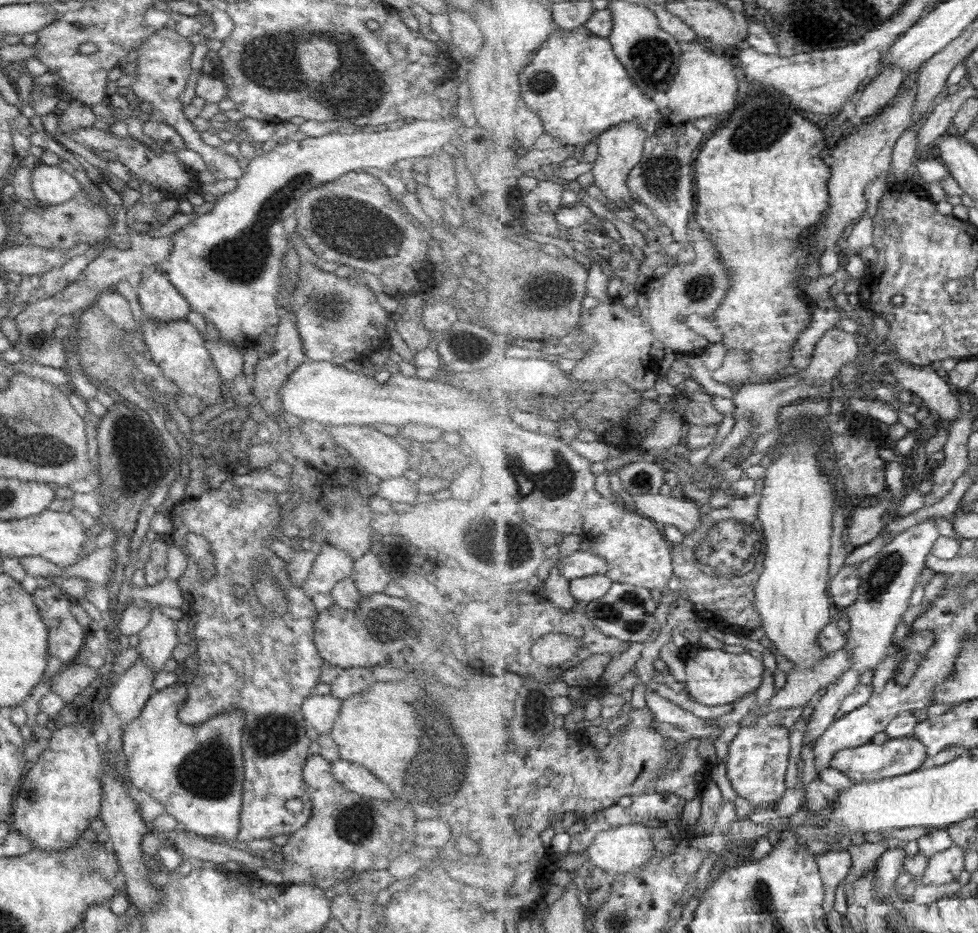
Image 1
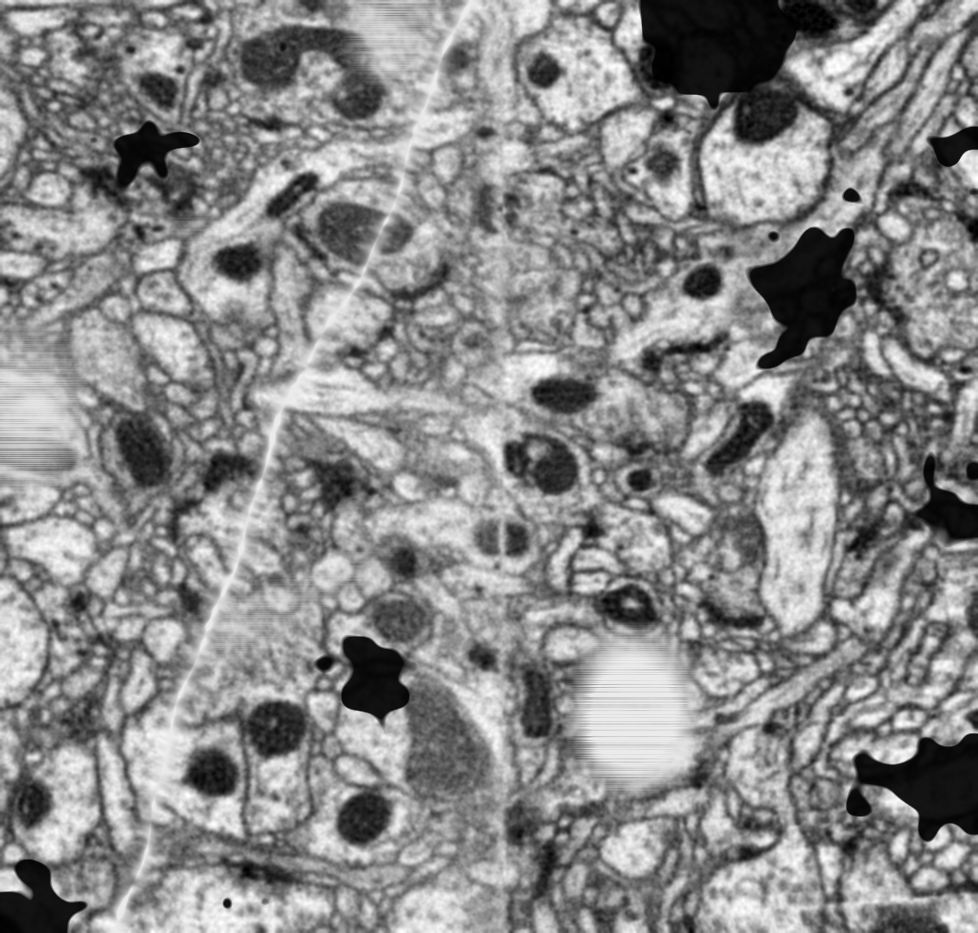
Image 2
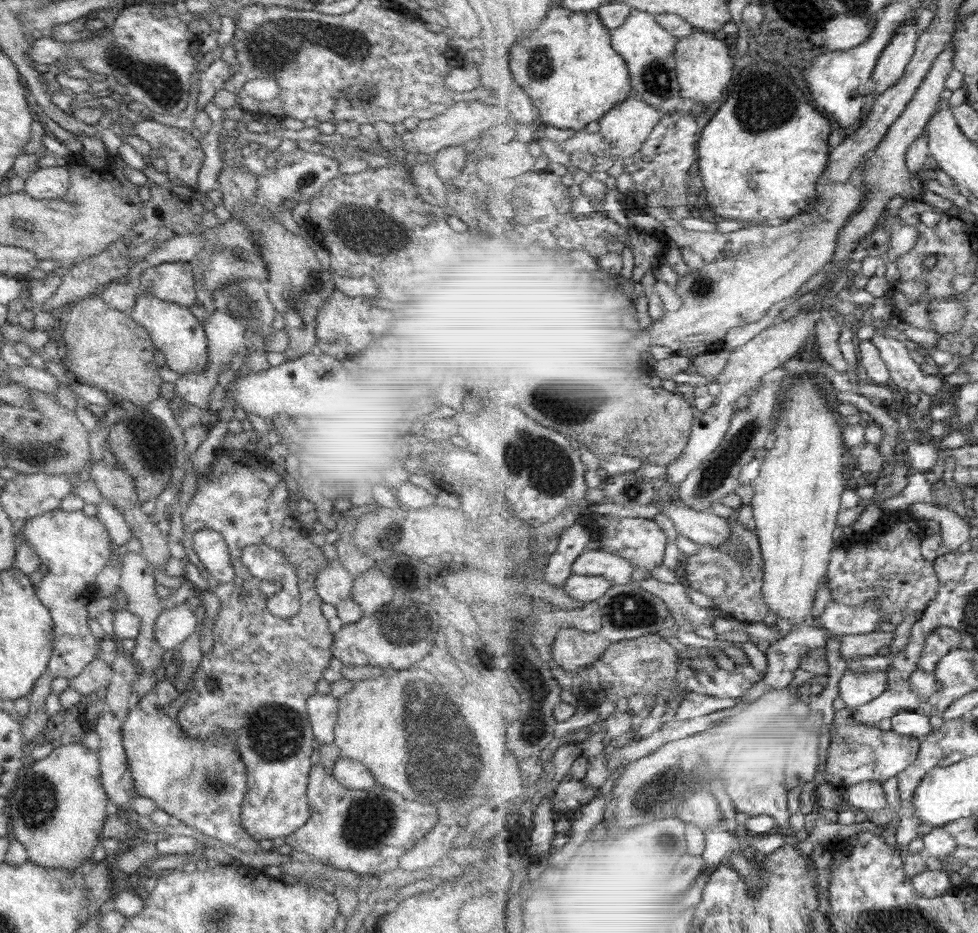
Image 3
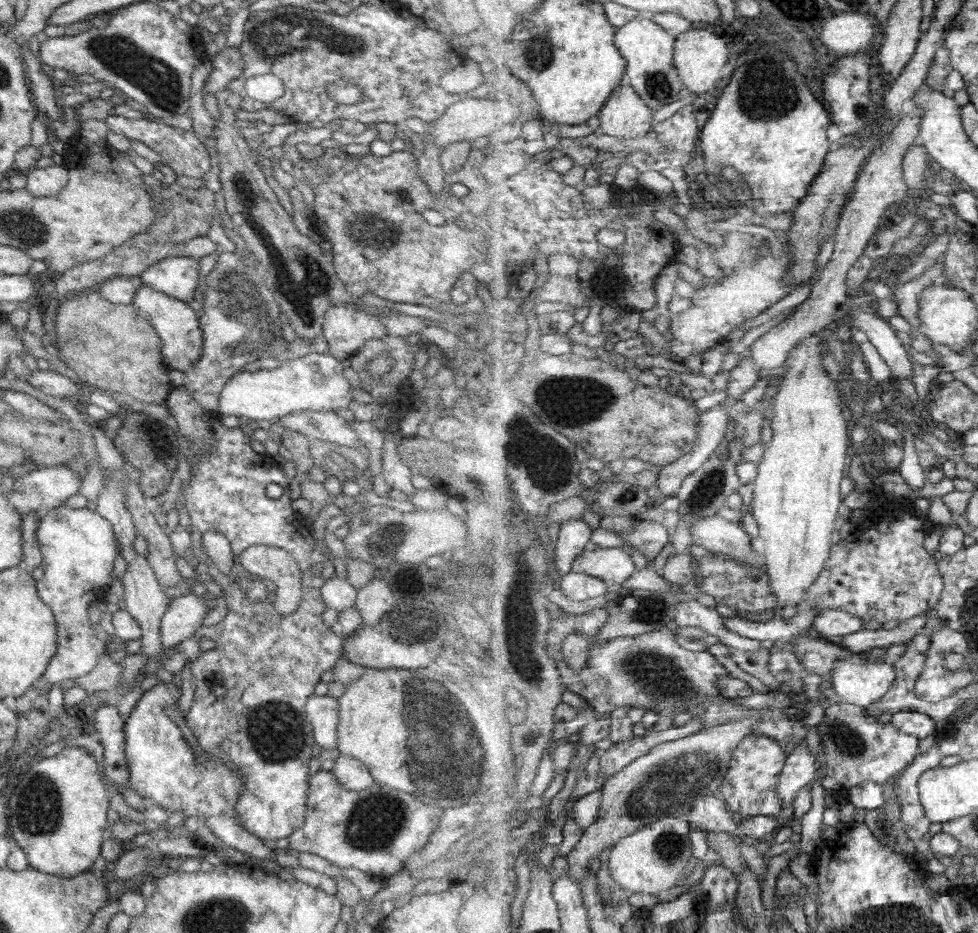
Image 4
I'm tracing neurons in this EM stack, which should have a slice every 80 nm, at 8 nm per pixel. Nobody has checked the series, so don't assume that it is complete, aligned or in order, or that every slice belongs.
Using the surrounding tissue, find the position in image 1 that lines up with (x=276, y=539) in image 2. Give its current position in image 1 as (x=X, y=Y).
(x=274, y=544)

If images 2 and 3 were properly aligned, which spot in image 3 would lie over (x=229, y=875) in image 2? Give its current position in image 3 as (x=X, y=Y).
(x=227, y=880)

